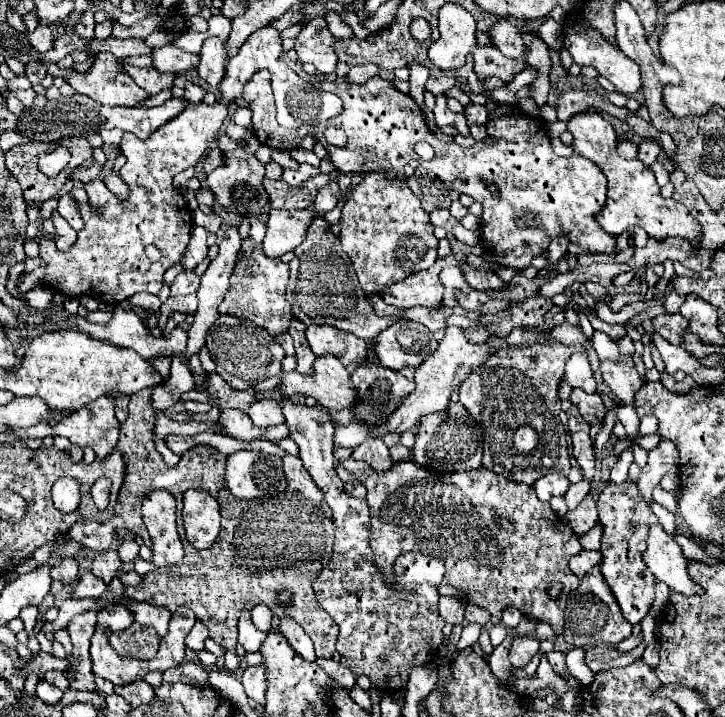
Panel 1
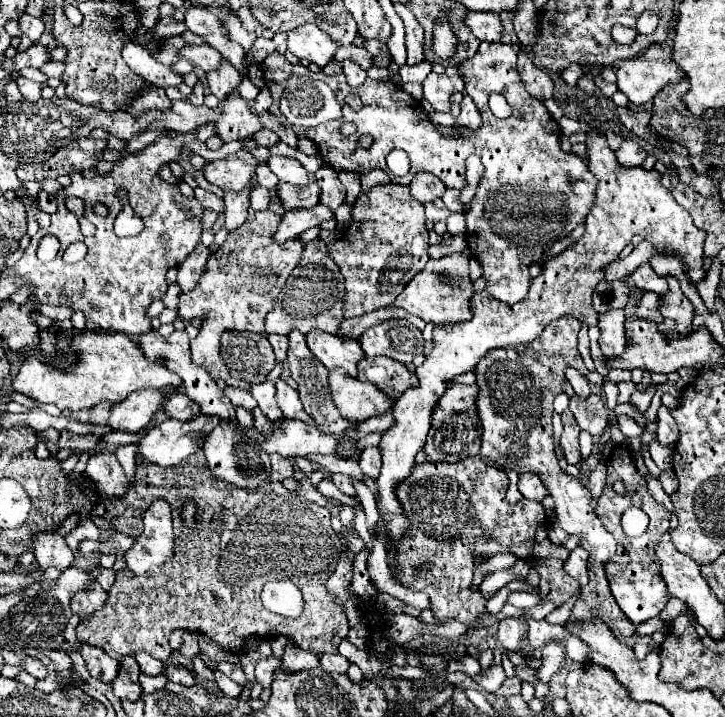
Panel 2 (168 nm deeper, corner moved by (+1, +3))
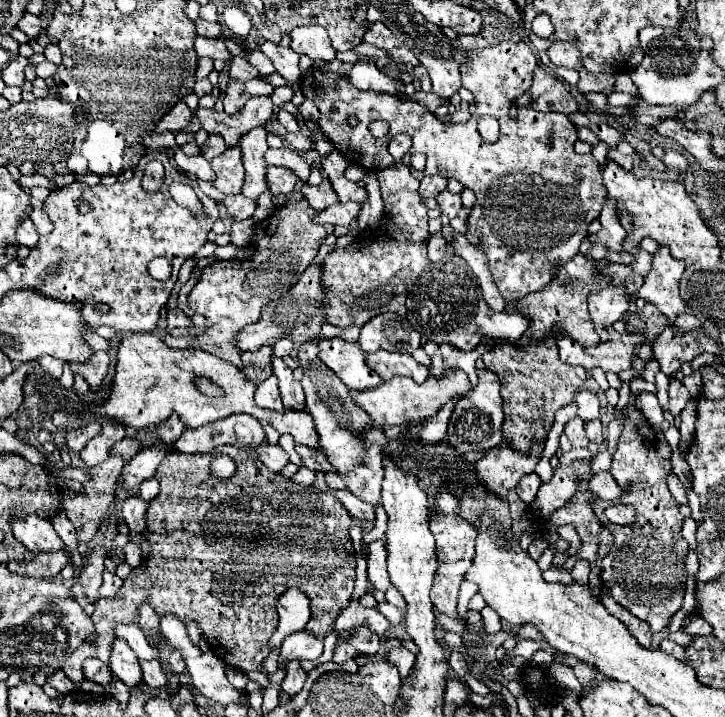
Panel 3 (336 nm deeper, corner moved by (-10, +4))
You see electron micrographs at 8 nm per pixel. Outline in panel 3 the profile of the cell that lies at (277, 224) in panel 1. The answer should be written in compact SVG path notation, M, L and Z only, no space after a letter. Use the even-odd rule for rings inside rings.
M338 202L338 204L328 206L322 212L318 212L316 222L318 224L332 224L332 226L336 226L336 224L350 226L350 222L358 218L360 210L362 210L362 204L358 204L358 202L344 202L344 204Z

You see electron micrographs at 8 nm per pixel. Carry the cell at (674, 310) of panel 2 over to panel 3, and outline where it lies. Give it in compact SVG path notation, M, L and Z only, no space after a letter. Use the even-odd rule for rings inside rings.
M660 246L652 256L652 270L644 276L644 284L636 290L636 296L654 304L670 320L676 320L676 316L686 310L686 304L678 294L682 272L684 262L674 260L670 250Z

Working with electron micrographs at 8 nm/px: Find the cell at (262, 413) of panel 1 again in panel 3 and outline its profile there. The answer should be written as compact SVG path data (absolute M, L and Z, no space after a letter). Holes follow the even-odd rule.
M274 374L268 376L262 384L258 384L256 404L258 404L260 408L284 412L284 404L282 404L282 400L280 400L280 390L278 390L278 380L276 380Z

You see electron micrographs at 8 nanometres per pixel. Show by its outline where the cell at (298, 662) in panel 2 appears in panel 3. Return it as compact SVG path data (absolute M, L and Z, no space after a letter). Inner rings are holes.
M290 660L290 662L286 664L286 678L284 678L284 682L282 682L282 690L288 692L290 696L298 694L298 692L302 690L302 686L304 686L306 676L308 676L308 674L300 668L300 662L298 662L298 660Z

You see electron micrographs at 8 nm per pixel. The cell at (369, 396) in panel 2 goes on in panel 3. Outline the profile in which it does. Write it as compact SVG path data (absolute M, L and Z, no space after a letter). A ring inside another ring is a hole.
M448 368L448 372L440 378L428 376L424 384L416 384L412 378L394 376L392 380L380 384L380 388L372 388L372 392L350 392L352 400L368 412L368 416L378 426L394 426L394 424L408 424L420 422L434 416L446 402L454 398L462 398L470 390L470 380L460 368Z

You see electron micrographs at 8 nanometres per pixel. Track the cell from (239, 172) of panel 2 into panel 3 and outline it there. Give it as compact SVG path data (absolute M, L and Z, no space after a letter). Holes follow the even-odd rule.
M232 146L224 154L212 160L212 170L216 172L214 186L224 194L240 194L244 182L244 168L240 164L240 148Z

